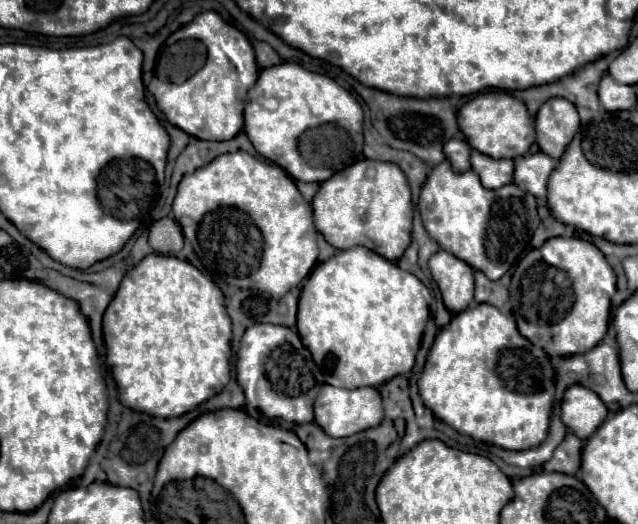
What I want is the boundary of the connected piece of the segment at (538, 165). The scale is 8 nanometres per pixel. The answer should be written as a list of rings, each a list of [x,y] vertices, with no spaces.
[[[543,152],[519,156],[515,158],[515,184],[521,190],[541,198],[547,194],[547,180],[553,168],[555,160]]]

